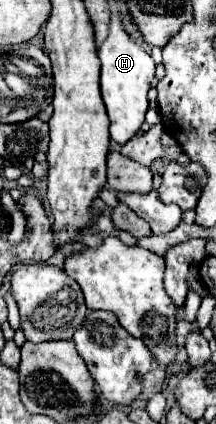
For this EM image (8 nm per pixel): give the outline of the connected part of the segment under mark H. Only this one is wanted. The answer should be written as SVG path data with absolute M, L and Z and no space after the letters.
M111 16L111 30L107 40L99 48L99 58L101 58L101 96L111 120L109 128L111 140L123 146L137 134L137 130L145 122L145 112L149 108L147 92L155 78L155 62L149 56L149 52L145 52L129 38L129 34L123 30L121 22L115 16Z

